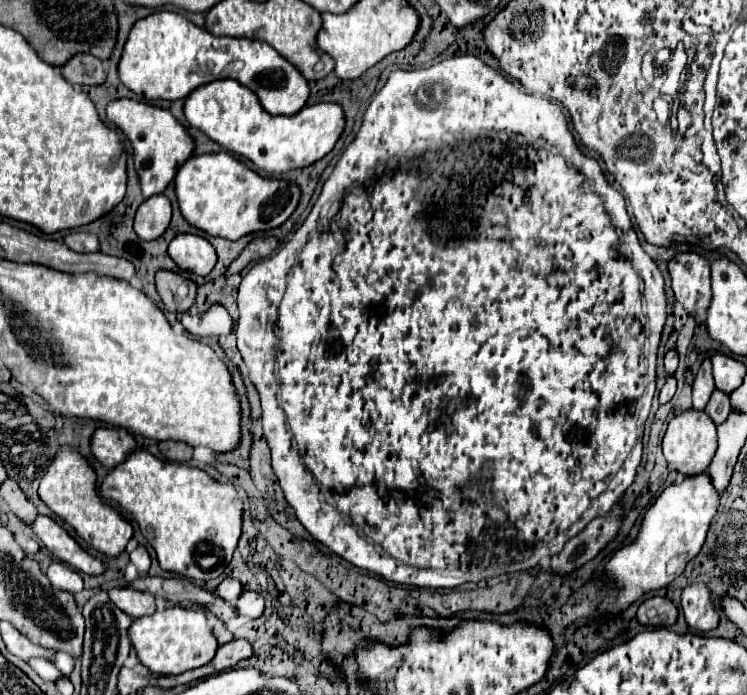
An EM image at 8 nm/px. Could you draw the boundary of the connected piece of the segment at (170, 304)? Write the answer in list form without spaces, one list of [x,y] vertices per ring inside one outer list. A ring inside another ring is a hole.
[[[158,271],[156,273],[156,289],[162,297],[162,303],[168,311],[188,311],[196,299],[198,285],[180,273],[174,271]]]

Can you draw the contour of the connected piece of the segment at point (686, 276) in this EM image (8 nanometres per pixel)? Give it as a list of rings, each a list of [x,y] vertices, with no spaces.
[[[678,251],[668,261],[672,277],[672,291],[678,303],[684,305],[688,315],[704,309],[710,303],[710,263],[694,251]]]

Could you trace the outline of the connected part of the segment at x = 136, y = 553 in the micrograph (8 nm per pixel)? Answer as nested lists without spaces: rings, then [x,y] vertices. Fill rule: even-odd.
[[[136,547],[132,553],[130,553],[130,561],[136,565],[140,577],[146,577],[148,575],[148,569],[150,569],[150,555],[144,547]]]

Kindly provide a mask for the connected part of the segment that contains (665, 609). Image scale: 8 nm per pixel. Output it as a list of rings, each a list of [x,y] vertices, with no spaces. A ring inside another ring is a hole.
[[[650,597],[638,607],[638,623],[650,627],[674,625],[678,619],[676,605],[666,597]]]

